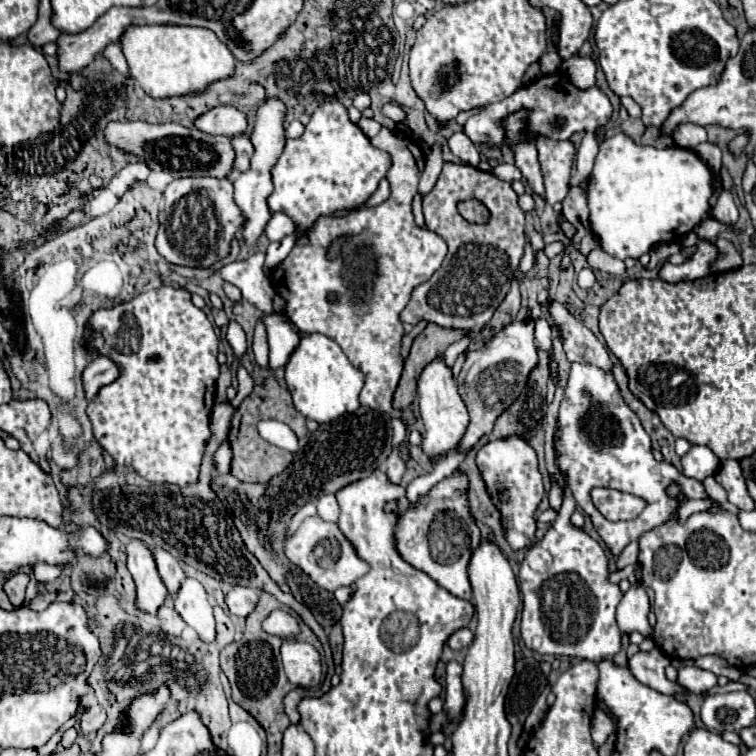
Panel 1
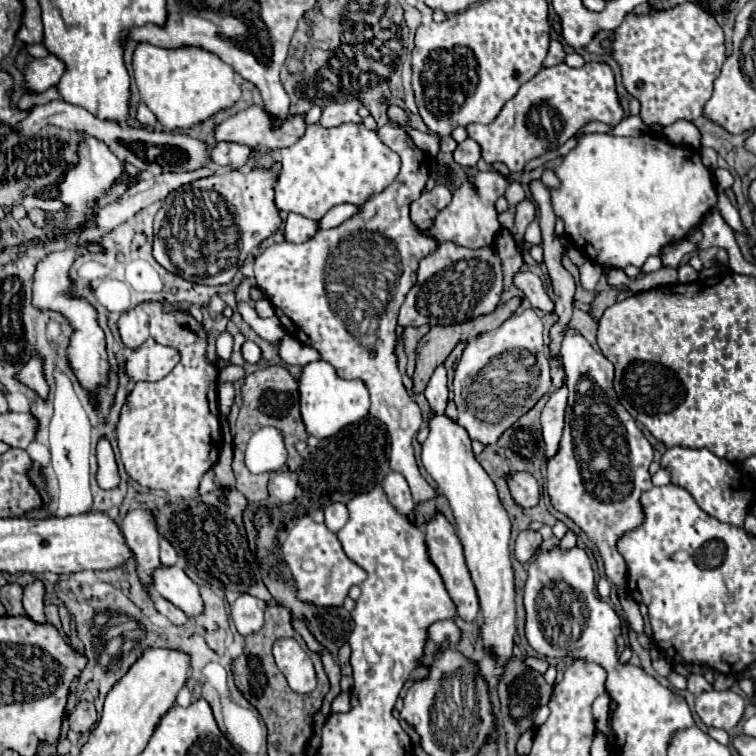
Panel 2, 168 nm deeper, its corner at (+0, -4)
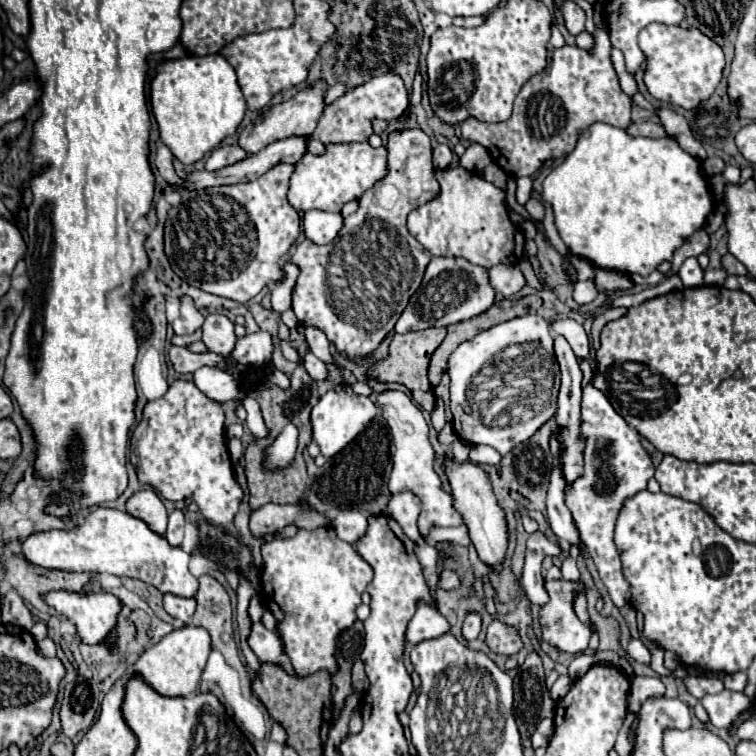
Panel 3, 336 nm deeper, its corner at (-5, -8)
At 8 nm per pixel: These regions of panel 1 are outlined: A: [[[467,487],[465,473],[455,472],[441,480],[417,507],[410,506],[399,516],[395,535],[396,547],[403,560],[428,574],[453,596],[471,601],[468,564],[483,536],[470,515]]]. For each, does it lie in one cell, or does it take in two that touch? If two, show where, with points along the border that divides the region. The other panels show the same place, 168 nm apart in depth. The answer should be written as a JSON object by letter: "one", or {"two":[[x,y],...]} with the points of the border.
{"A":"one"}

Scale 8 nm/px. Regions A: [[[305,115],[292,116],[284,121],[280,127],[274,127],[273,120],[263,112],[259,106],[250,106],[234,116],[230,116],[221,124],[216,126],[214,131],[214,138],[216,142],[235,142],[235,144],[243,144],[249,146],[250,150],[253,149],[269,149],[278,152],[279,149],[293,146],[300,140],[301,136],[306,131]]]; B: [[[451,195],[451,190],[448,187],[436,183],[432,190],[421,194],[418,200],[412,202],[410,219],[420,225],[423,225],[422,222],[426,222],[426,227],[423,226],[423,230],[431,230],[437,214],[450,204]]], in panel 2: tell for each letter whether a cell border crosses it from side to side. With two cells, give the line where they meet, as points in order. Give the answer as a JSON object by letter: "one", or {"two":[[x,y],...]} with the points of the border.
{"A":"one","B":"one"}

